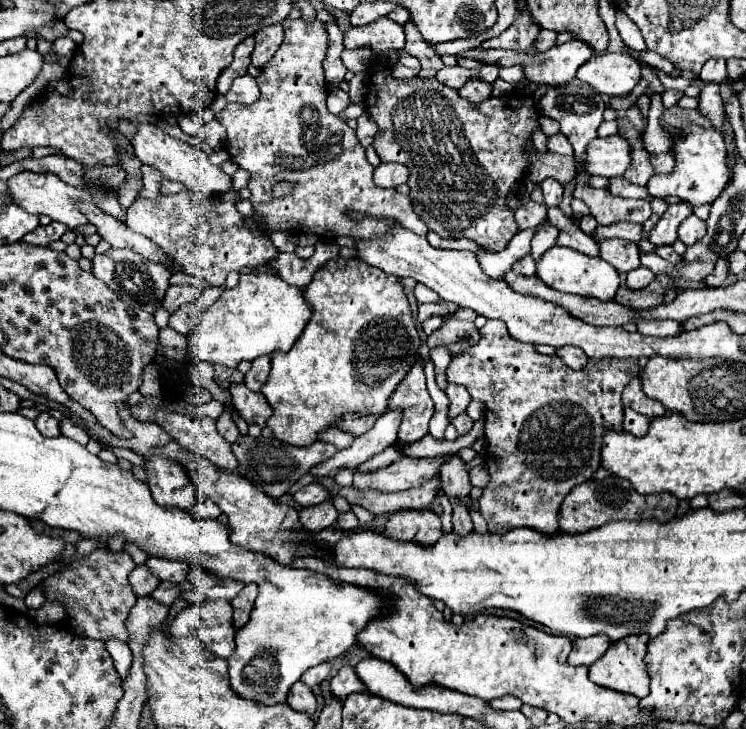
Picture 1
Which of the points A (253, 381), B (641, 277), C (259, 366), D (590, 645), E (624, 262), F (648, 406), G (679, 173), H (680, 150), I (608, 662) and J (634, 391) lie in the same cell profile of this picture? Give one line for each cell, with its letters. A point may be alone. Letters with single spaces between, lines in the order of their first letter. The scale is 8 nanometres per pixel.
A C
B
D
E
F J
G H
I

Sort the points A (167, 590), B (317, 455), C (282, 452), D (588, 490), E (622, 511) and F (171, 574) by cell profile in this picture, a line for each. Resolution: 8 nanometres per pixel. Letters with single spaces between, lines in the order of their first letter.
A
B C
D E
F

